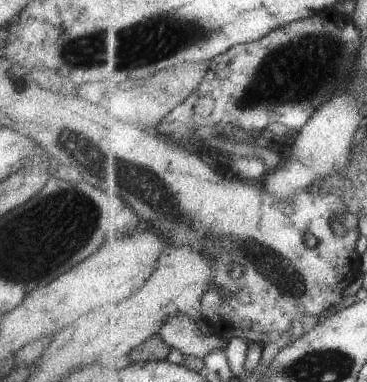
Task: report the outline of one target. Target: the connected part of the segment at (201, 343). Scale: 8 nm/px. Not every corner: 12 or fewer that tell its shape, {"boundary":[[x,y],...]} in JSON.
{"boundary":[[171,316],[161,339],[185,357],[206,358],[228,339],[203,335],[199,322]]}

